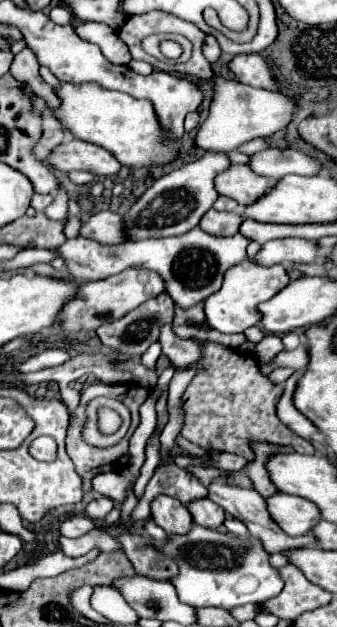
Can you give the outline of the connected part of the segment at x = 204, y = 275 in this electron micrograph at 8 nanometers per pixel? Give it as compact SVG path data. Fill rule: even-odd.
M195 227L181 237L127 241L117 247L107 247L107 245L101 245L93 239L85 239L79 235L75 239L67 239L63 245L59 245L53 251L57 251L61 259L65 261L65 269L69 271L69 275L81 281L105 279L129 267L143 267L143 269L157 271L163 277L171 299L179 307L189 309L195 303L219 291L225 271L247 259L247 253L245 253L247 245L249 245L249 239L243 237L241 233L231 235L231 237L221 237L221 235L203 233L199 227Z

